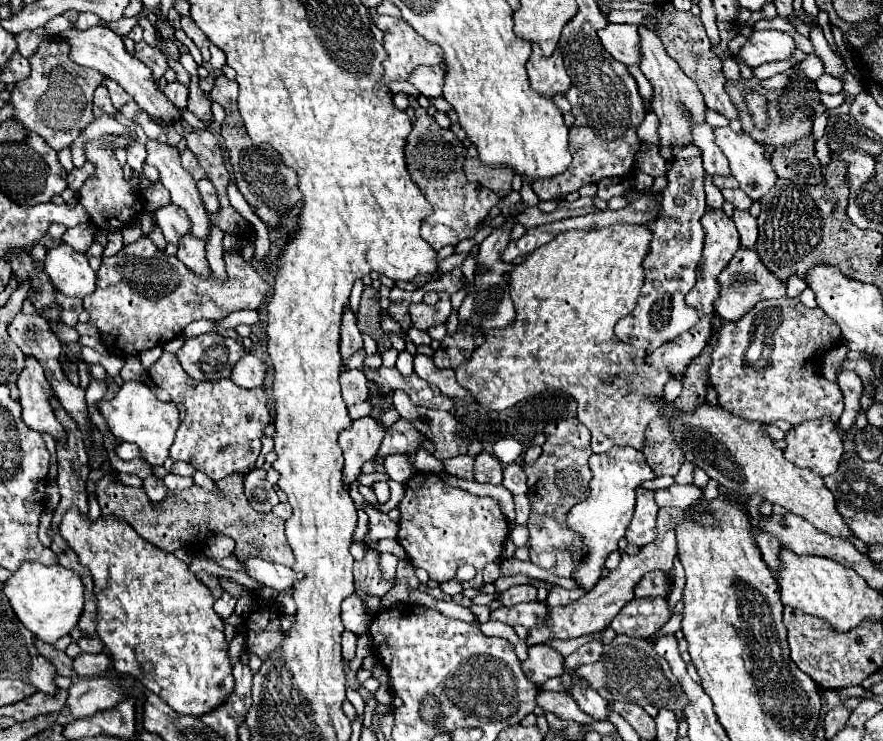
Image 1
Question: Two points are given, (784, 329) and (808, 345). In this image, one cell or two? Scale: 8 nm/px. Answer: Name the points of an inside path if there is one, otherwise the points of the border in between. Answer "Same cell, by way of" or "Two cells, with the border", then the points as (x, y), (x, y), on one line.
Same cell, by way of (794, 339)

